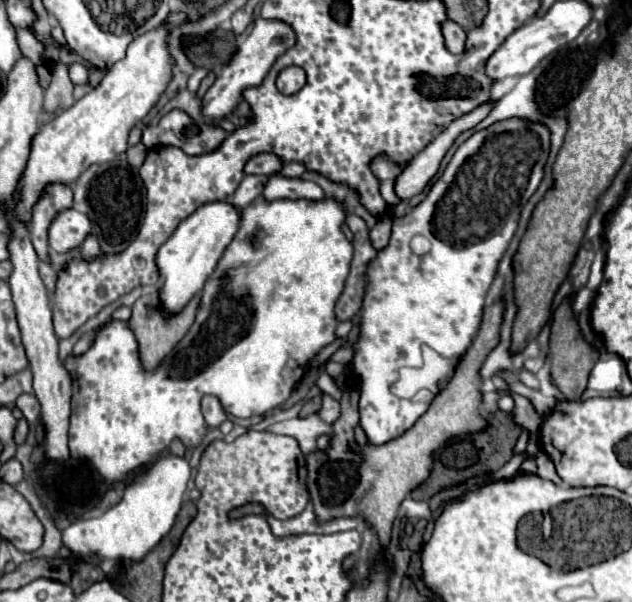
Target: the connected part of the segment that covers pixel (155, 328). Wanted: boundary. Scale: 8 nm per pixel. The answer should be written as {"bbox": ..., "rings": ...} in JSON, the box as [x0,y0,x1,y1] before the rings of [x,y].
{"bbox":[127,292,199,372],"rings":[[[151,292],[151,294],[145,294],[141,296],[135,304],[133,304],[133,314],[131,318],[127,320],[127,326],[135,332],[135,340],[139,344],[139,360],[143,364],[143,370],[151,372],[155,370],[163,358],[175,348],[175,344],[187,334],[187,330],[191,328],[193,320],[195,320],[195,310],[197,310],[197,304],[199,304],[199,294],[185,306],[185,310],[181,314],[175,314],[175,316],[163,316],[155,306],[159,302],[159,296],[157,292]]]}

